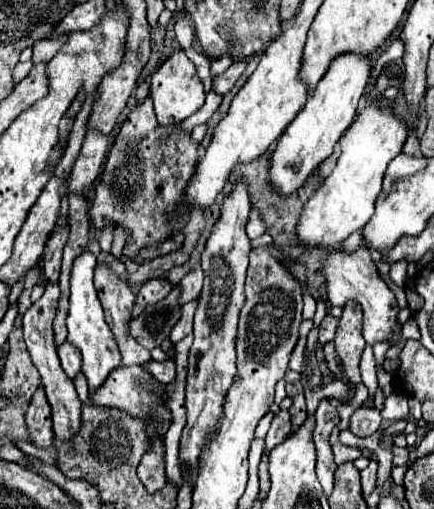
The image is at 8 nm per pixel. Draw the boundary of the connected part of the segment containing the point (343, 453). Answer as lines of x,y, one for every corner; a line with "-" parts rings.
336,443
332,449
334,449
334,461
336,461
336,465
346,463
346,461
354,461
354,459
358,459
358,457
362,455
360,449
356,449
356,447
346,447
346,445
342,445
342,443

